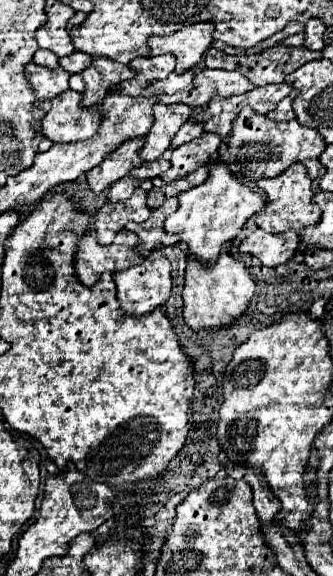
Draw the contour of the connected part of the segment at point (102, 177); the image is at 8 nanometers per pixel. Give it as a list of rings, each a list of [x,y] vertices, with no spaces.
[[[140,138],[130,140],[126,144],[122,144],[120,148],[116,148],[112,154],[108,154],[106,162],[102,162],[100,166],[96,166],[94,170],[86,172],[88,178],[88,186],[98,194],[104,192],[106,188],[110,188],[114,182],[118,182],[120,178],[124,178],[132,168],[142,166],[142,158],[138,156],[138,150],[142,148]]]

